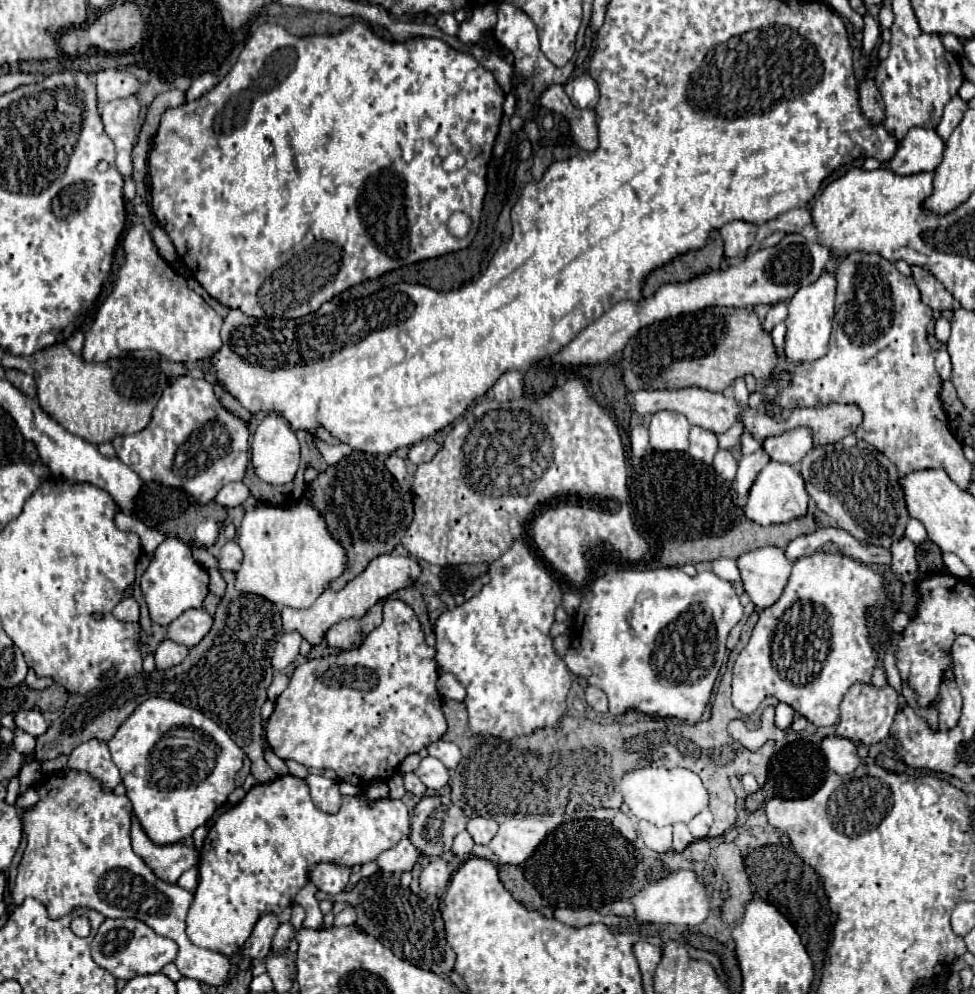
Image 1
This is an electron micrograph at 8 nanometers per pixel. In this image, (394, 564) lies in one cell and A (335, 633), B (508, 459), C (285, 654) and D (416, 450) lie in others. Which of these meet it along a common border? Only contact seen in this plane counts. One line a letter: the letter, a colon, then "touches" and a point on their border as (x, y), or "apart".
A: touches (347, 619)
B: touches (413, 556)
C: touches (297, 630)
D: apart

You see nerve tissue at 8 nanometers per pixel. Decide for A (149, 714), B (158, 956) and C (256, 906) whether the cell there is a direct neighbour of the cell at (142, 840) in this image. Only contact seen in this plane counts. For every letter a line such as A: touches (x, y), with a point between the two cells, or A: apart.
A: touches (150, 838)
B: apart
C: touches (197, 858)

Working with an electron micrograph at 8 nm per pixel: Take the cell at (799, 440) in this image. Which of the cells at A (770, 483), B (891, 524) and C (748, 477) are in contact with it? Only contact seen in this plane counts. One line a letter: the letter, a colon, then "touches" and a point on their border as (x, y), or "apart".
A: touches (784, 462)
B: touches (803, 457)
C: touches (766, 452)

